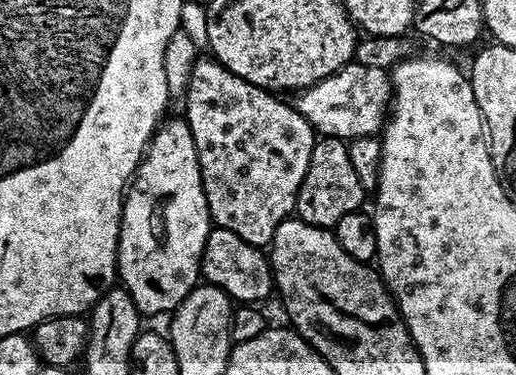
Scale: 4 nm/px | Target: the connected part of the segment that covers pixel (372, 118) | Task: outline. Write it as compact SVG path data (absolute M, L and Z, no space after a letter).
M355 61L347 62L342 69L335 70L330 76L322 81L315 82L307 90L299 91L298 109L300 114L312 125L317 135L329 138L367 138L375 135L385 125L386 115L390 110L390 99L392 96L392 84L387 69L366 67Z

